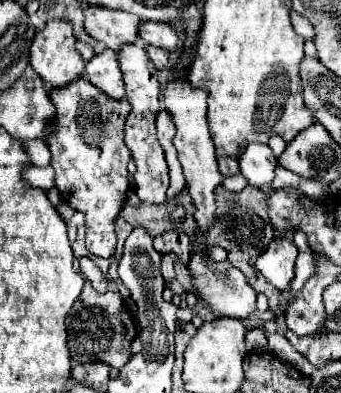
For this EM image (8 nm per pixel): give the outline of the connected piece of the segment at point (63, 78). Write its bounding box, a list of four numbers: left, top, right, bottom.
[29,19,85,89]

